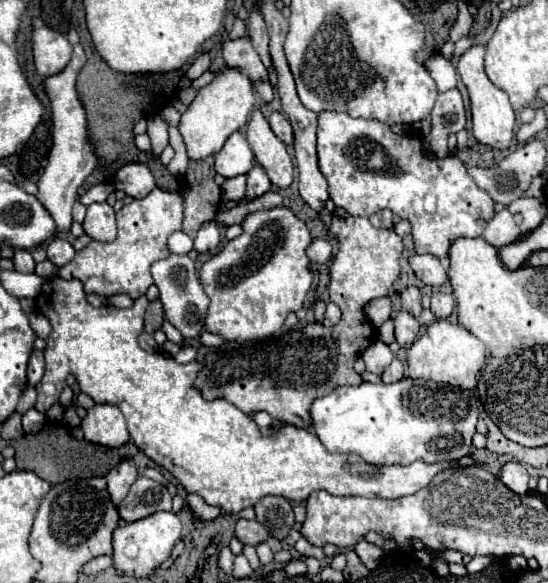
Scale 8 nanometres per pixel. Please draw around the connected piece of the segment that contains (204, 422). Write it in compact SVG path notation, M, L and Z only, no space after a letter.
M61 277L45 279L39 297L35 299L37 309L49 319L51 335L47 339L47 347L43 349L45 355L45 375L37 389L37 403L35 409L39 413L49 411L49 407L57 401L65 387L65 377L75 375L81 391L87 393L95 403L109 403L117 405L127 419L127 427L131 433L133 443L143 451L149 459L157 465L165 467L183 487L187 493L201 495L209 505L217 505L223 511L239 513L245 507L253 507L265 495L283 495L289 501L305 501L311 491L327 491L331 495L361 495L361 497L379 497L379 499L399 499L405 495L413 495L419 489L427 487L429 481L443 469L451 465L477 465L473 455L465 455L457 461L437 461L425 463L415 461L407 467L381 467L369 465L359 455L333 455L327 453L325 447L319 443L317 435L309 429L299 429L287 425L275 437L261 437L255 421L233 407L225 399L205 401L201 393L193 387L193 379L201 369L201 363L191 361L187 365L175 363L172 357L161 353L147 353L137 345L137 335L143 331L143 315L147 309L147 297L139 297L133 307L117 309L113 305L93 307L87 301L87 293L83 291L83 283L79 279L65 281Z

